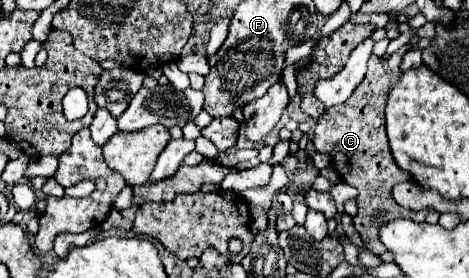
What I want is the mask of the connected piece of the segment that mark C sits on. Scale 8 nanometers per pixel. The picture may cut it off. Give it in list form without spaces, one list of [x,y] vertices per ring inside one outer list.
[[[371,55],[369,69],[361,85],[353,91],[353,95],[345,103],[325,111],[325,115],[317,121],[315,135],[313,135],[315,149],[321,153],[331,153],[333,167],[337,169],[339,177],[347,185],[355,185],[359,189],[359,195],[357,195],[359,213],[353,219],[353,223],[365,247],[371,249],[375,255],[387,253],[385,245],[379,241],[379,221],[373,219],[377,211],[381,209],[387,211],[383,217],[409,217],[409,219],[429,221],[429,223],[439,221],[439,213],[435,209],[411,211],[401,205],[395,205],[395,199],[391,197],[393,185],[401,181],[413,181],[413,177],[407,171],[401,171],[397,163],[393,163],[393,155],[389,151],[389,141],[387,141],[387,131],[385,131],[385,105],[387,105],[389,91],[391,91],[389,73],[385,71],[383,61]]]

